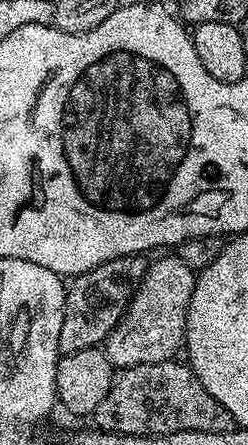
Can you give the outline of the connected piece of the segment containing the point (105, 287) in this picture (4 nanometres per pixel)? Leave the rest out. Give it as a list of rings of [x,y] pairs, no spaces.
[[[126,254],[102,262],[97,268],[84,274],[76,274],[70,279],[66,287],[67,295],[59,337],[60,355],[81,352],[81,348],[93,348],[106,343],[113,328],[117,328],[117,324],[123,319],[136,288],[147,275],[148,265],[148,259],[144,255]]]

